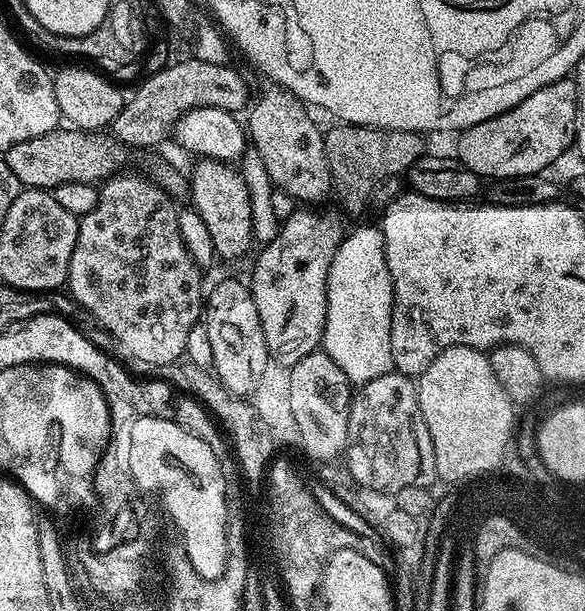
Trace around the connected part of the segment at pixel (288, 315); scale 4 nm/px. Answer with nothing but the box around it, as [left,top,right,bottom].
[249,208,345,368]

